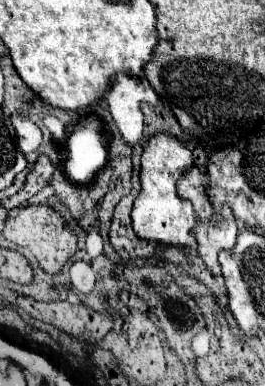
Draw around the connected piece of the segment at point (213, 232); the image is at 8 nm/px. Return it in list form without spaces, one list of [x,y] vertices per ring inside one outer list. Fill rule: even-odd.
[[[221,209],[215,213],[215,219],[209,223],[197,223],[197,243],[199,243],[199,257],[213,273],[213,277],[221,275],[221,267],[217,261],[219,251],[229,251],[235,245],[237,237],[237,221],[229,215],[229,209]]]

